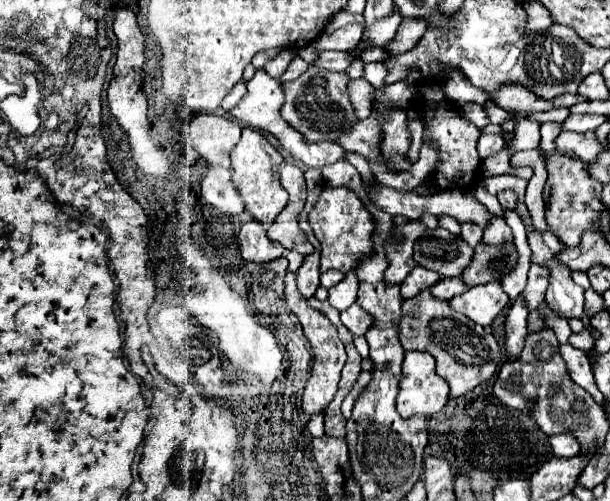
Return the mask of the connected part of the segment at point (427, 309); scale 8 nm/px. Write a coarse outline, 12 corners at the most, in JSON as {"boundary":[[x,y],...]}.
{"boundary":[[430,289],[402,303],[406,351],[460,397],[502,363],[494,335]]}

